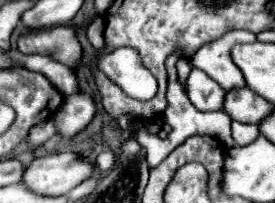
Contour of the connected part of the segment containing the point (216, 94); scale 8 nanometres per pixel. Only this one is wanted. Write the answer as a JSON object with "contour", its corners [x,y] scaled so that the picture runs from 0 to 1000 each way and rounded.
{"contour":[[[698,340],[684,379],[684,478],[727,547],[800,547],[815,537],[822,448],[764,389],[742,350]]]}

